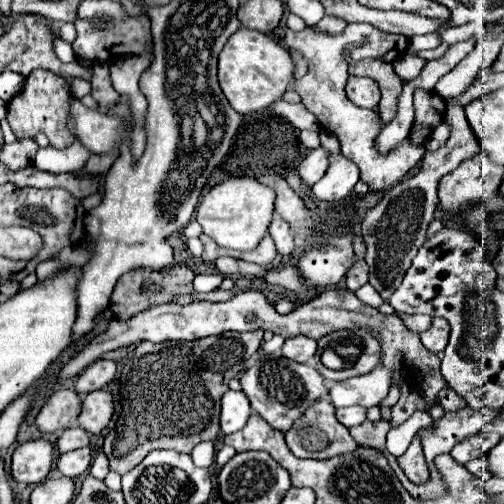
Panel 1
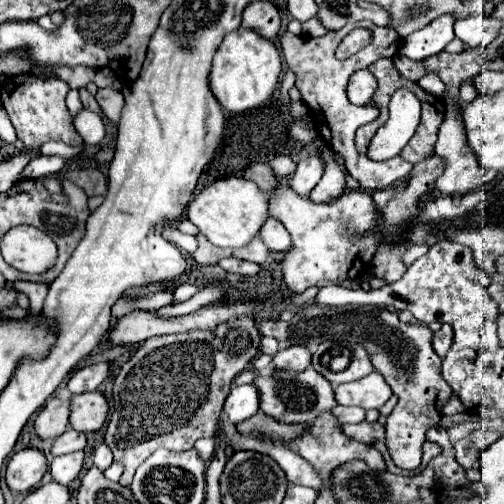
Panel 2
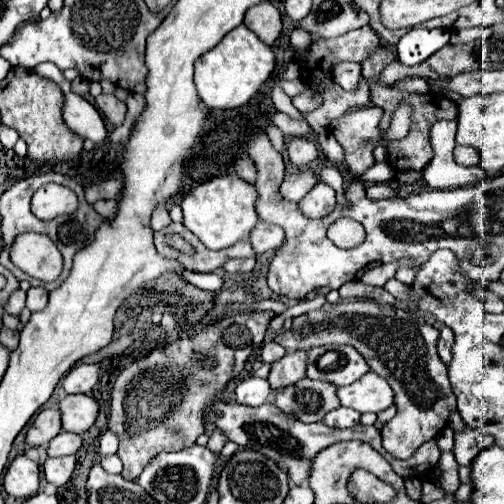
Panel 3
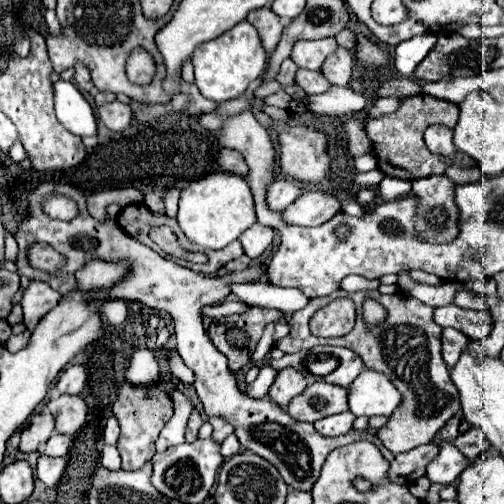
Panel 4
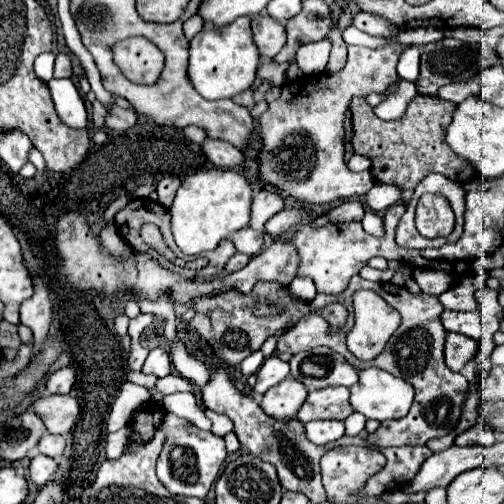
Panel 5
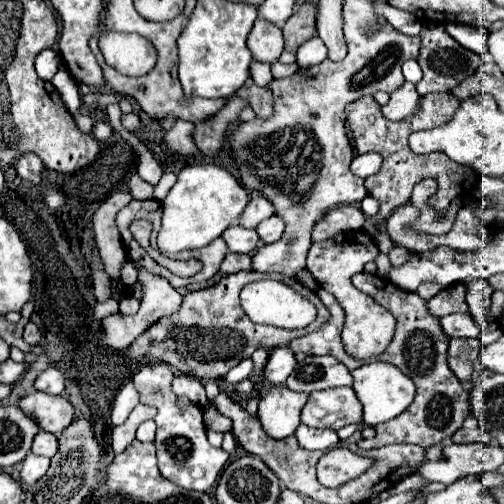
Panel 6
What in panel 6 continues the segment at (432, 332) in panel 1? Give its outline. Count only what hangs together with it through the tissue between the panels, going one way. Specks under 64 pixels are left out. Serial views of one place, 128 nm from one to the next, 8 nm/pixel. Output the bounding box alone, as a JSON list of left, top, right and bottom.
[448,338,482,384]

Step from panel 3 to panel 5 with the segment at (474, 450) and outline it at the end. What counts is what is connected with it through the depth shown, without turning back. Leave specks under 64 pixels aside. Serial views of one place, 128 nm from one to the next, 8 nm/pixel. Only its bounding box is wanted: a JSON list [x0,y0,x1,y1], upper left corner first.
[454,420,494,446]

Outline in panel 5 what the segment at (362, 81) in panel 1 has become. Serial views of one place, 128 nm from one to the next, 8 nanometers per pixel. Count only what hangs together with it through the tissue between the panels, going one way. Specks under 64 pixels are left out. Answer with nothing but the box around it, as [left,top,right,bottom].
[326,28,346,74]

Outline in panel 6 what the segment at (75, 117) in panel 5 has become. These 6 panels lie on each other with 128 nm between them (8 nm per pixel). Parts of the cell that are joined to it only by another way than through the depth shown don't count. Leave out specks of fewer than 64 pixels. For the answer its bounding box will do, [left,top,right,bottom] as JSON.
[52,70,82,114]

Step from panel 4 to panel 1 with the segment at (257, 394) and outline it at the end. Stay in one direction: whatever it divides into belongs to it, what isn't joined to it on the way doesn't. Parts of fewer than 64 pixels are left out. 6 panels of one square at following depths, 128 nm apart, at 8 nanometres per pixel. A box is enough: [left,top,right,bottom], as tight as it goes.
[220,390,250,434]

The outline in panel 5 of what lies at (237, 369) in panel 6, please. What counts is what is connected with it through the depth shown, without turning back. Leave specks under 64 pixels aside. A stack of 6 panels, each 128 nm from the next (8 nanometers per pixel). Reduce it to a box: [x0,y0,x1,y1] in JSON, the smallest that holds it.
[240,350,264,376]

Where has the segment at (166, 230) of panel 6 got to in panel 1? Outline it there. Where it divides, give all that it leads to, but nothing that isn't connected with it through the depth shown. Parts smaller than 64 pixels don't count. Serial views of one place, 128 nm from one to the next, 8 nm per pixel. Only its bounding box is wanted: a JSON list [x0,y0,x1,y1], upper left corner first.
[196,177,276,250]

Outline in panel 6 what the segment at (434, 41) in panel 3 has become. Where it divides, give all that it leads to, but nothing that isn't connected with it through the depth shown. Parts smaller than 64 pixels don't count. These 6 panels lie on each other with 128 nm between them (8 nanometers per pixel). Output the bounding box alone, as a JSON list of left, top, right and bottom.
[402,58,422,84]

